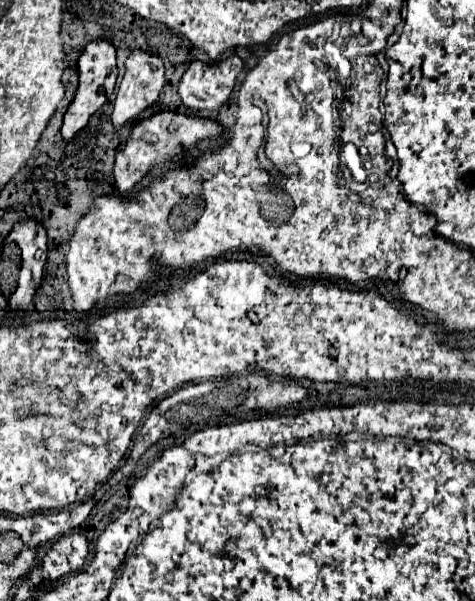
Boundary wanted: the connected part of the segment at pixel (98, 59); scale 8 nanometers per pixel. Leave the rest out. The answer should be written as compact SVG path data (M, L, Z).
M95 40L91 42L81 58L79 58L79 88L75 94L75 100L71 102L71 106L65 112L63 118L63 126L61 126L61 136L65 142L71 142L81 130L85 130L89 118L109 100L109 96L113 94L115 88L115 80L117 80L117 64L115 64L115 48L105 42L105 40Z

